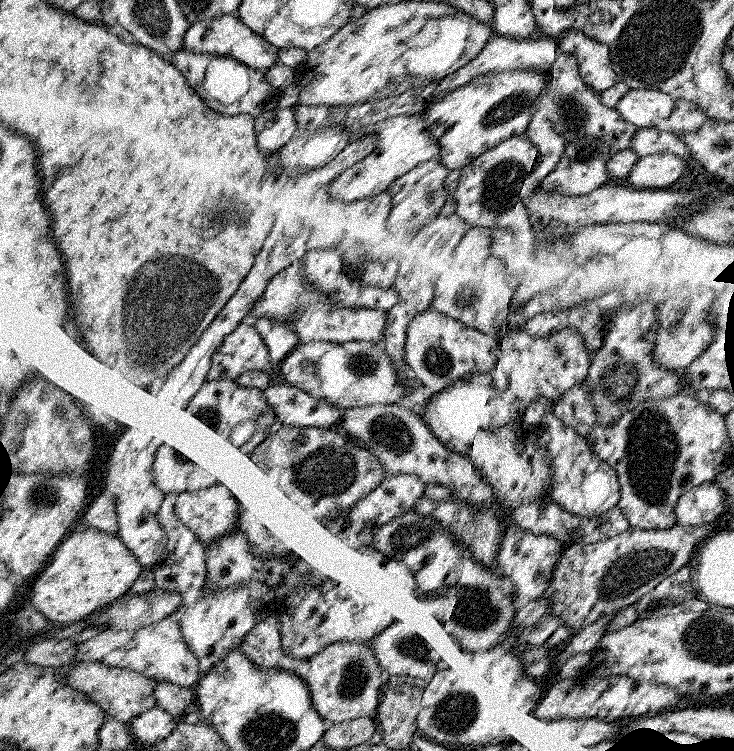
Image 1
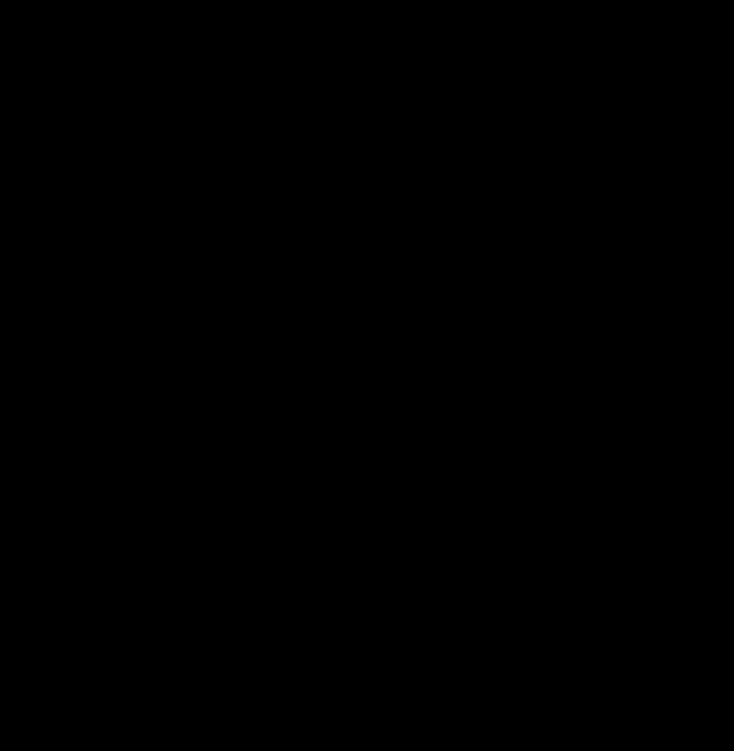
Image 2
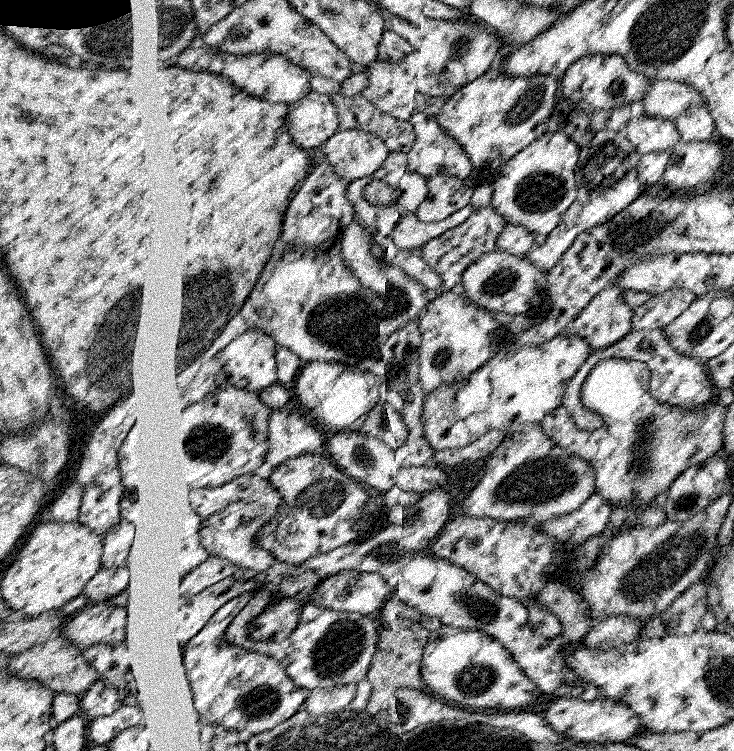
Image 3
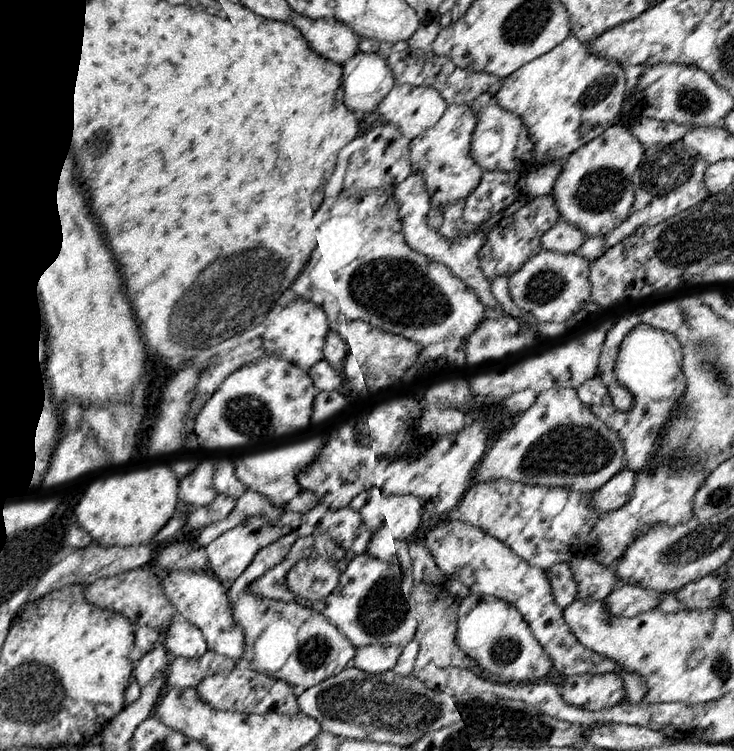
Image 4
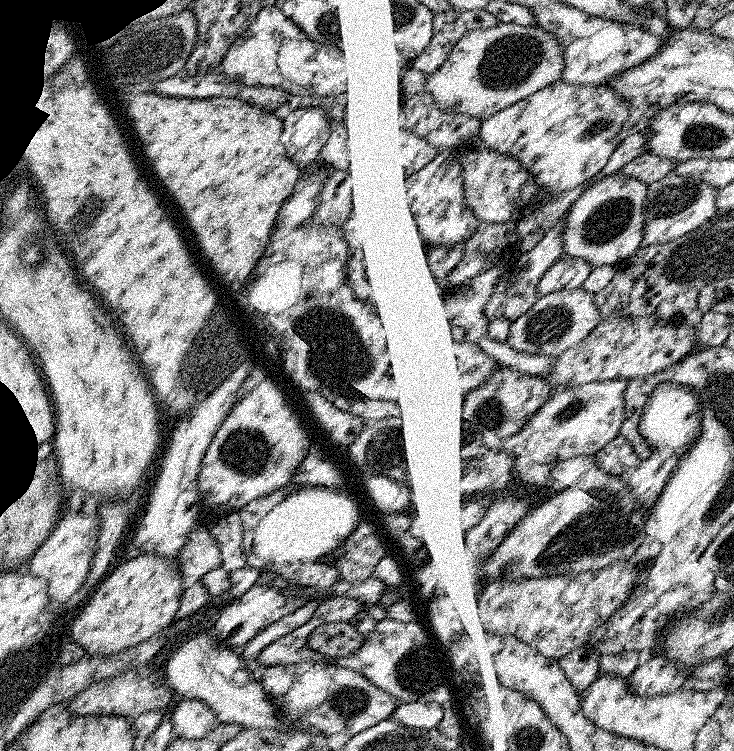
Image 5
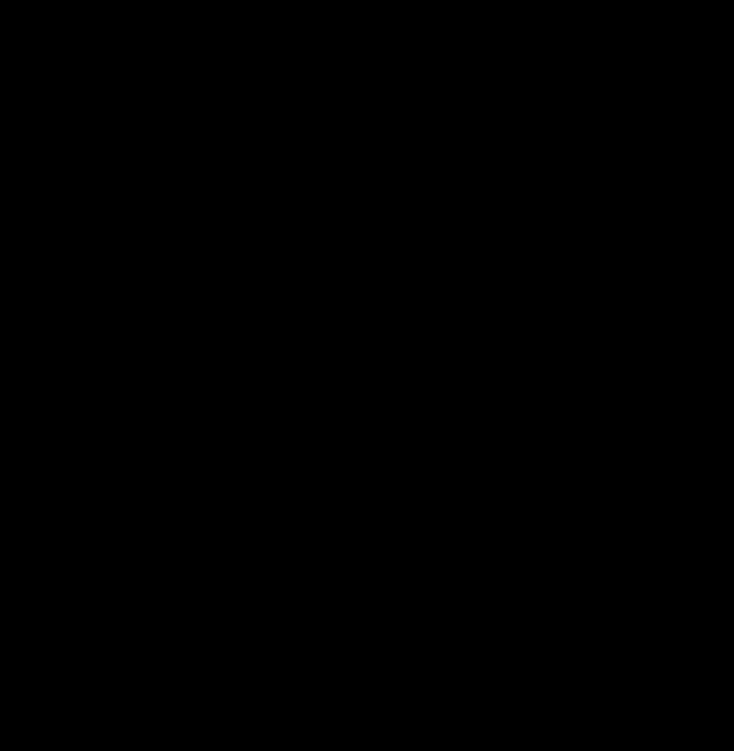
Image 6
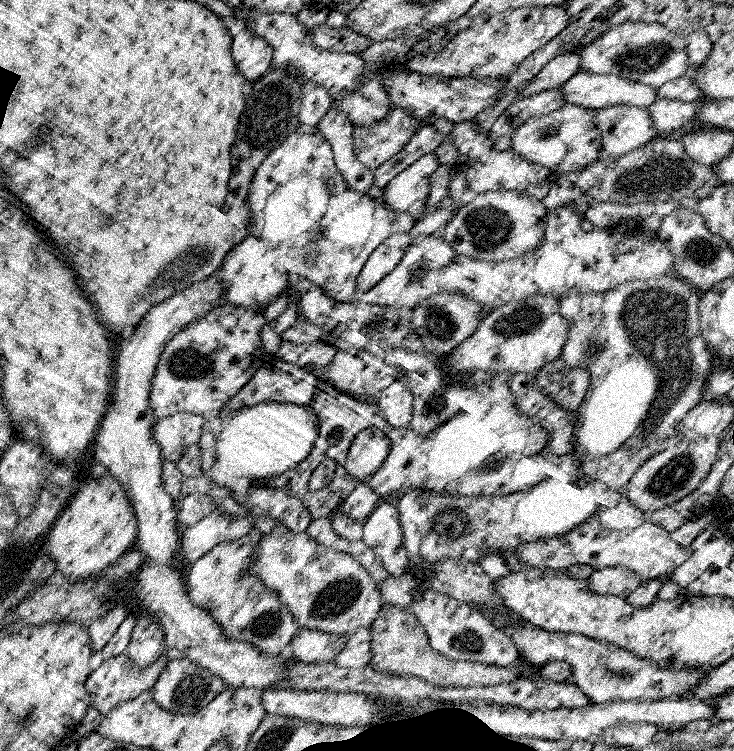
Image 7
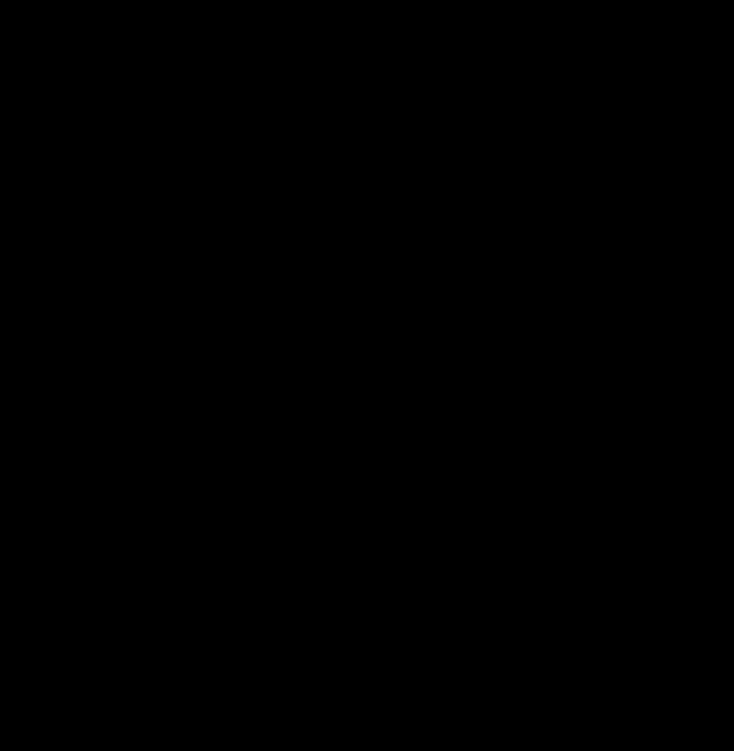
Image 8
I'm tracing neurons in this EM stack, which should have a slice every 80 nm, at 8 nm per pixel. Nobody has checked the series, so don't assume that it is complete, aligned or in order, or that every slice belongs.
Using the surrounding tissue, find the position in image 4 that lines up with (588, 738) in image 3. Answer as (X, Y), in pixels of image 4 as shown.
(589, 711)

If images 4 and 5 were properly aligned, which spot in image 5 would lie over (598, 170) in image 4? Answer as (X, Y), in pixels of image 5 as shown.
(598, 206)

